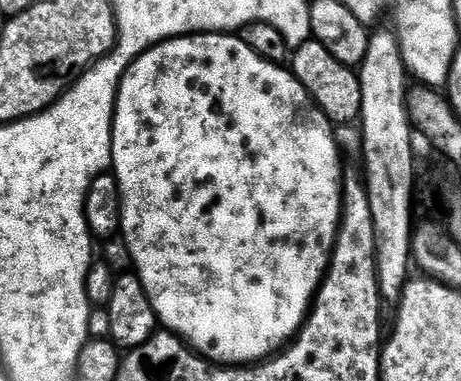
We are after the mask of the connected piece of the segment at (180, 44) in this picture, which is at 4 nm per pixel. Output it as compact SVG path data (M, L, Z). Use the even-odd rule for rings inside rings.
M203 33L167 39L145 51L127 69L114 110L112 173L117 177L122 193L120 231L123 236L126 234L126 247L138 266L136 274L146 287L159 324L186 340L199 355L230 365L253 365L281 352L302 330L314 296L330 270L330 256L334 253L338 225L342 222L344 166L338 156L333 130L330 118L319 109L304 85L300 85L293 70L269 63L248 46L245 38L234 33Z

